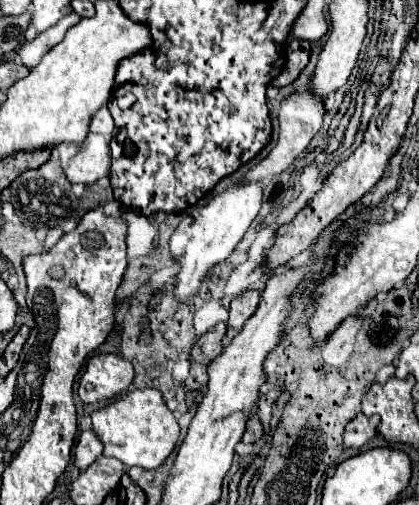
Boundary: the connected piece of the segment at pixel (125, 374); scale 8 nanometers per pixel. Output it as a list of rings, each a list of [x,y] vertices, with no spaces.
[[[94,355],[86,363],[86,371],[80,377],[78,397],[84,403],[96,403],[112,399],[126,391],[132,383],[134,369],[130,363],[118,355]]]

